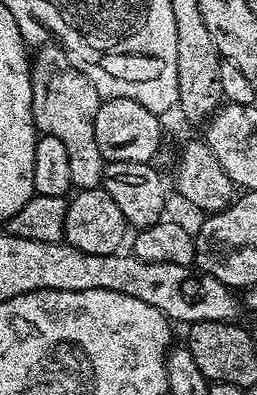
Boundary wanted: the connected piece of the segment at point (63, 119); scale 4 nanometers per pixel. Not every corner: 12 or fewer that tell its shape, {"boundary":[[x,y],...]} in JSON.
{"boundary":[[61,46],[31,59],[32,119],[62,140],[76,190],[100,186],[99,92]]}

